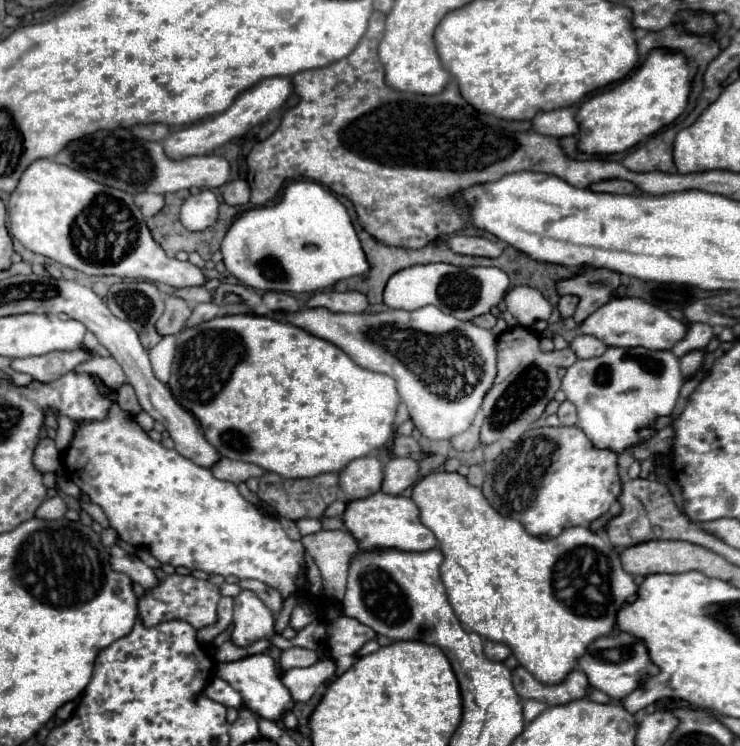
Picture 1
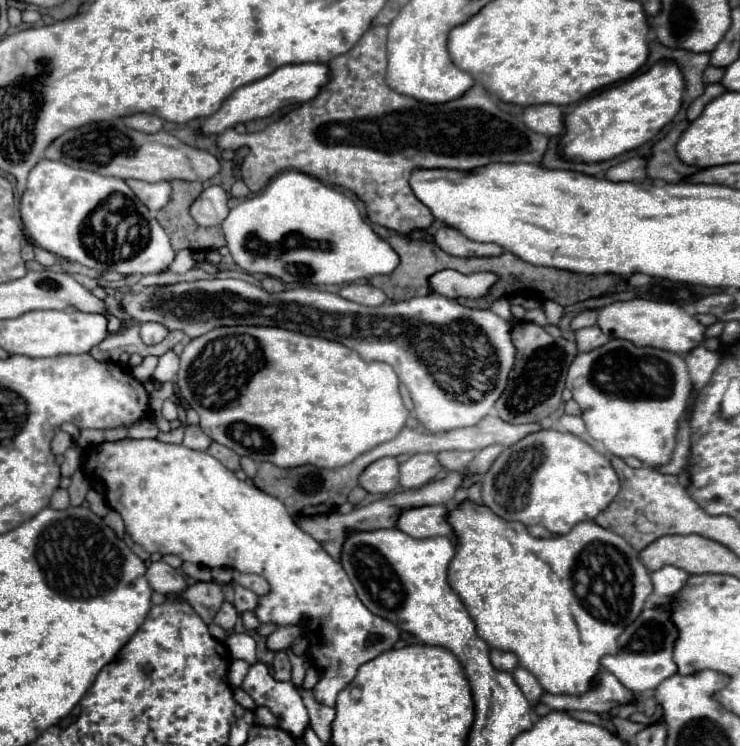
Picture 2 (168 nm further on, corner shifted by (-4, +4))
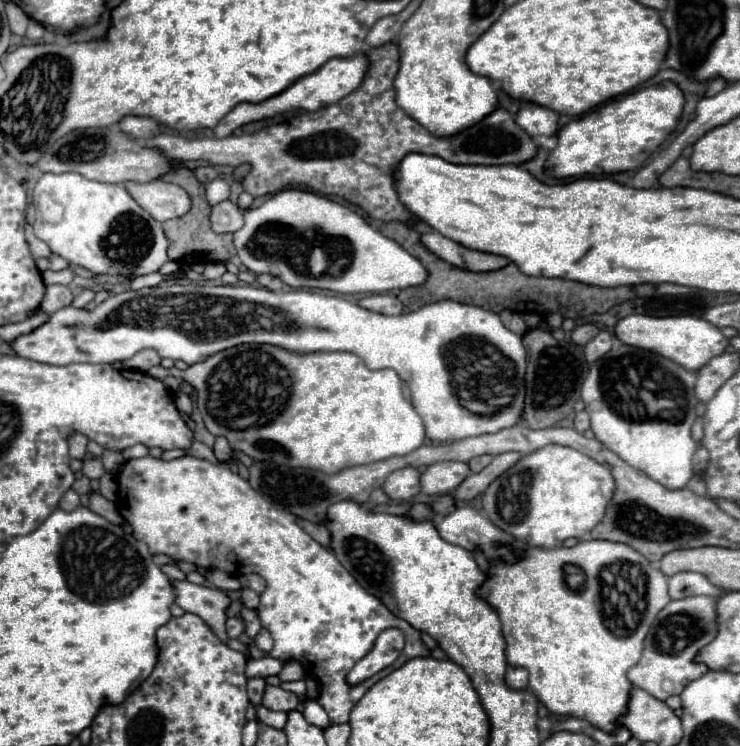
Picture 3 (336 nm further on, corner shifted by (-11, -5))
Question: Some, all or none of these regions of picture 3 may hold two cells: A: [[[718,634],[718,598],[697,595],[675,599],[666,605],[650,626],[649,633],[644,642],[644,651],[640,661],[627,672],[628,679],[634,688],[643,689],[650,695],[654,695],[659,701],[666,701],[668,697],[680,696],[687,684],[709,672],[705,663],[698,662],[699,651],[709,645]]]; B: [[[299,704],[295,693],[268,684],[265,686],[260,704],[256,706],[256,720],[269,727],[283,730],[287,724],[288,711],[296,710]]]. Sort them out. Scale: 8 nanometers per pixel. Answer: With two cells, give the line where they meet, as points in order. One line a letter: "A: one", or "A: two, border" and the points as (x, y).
A: one
B: two, border (260, 704), (272, 710), (285, 710), (287, 712)

